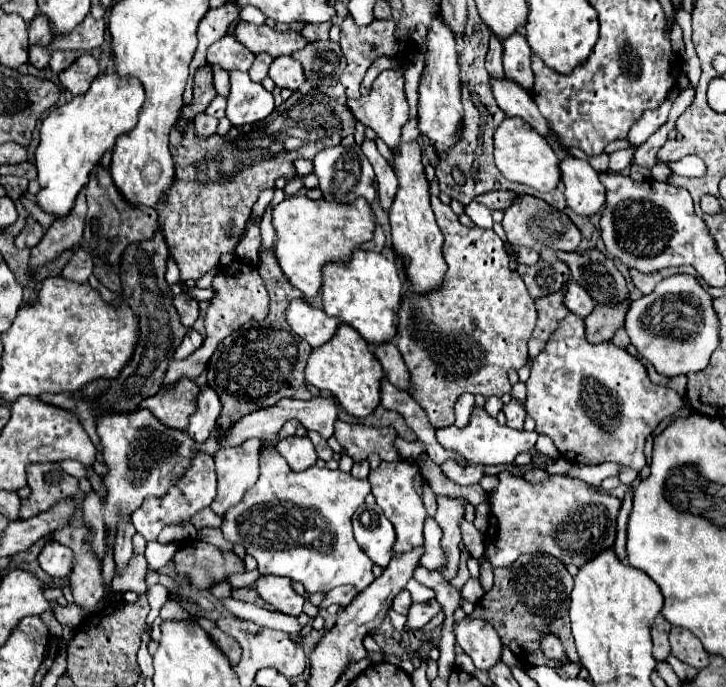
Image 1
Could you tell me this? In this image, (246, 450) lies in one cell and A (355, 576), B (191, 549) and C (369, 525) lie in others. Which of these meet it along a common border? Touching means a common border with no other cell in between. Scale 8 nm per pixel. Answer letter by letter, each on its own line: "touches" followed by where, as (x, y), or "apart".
A: touches (251, 486)
B: apart
C: apart

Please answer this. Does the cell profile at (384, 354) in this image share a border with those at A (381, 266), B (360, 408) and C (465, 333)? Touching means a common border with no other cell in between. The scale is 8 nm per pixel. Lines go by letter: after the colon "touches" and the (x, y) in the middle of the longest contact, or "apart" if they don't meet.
A: touches (383, 342)
B: touches (379, 362)
C: touches (406, 365)

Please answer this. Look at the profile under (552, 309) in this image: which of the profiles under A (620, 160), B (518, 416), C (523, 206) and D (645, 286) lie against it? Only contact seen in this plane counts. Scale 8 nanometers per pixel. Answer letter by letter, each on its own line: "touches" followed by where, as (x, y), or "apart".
A: apart
B: apart
C: apart
D: apart

